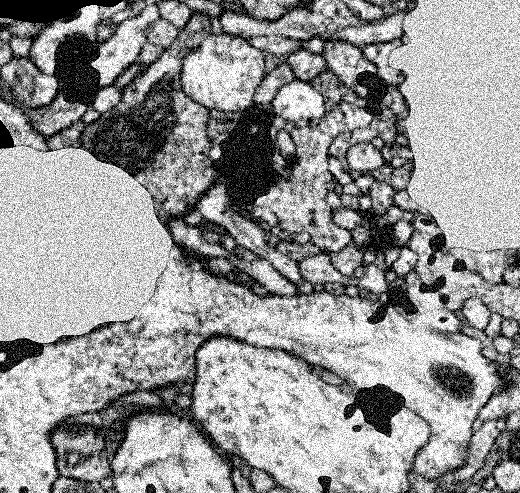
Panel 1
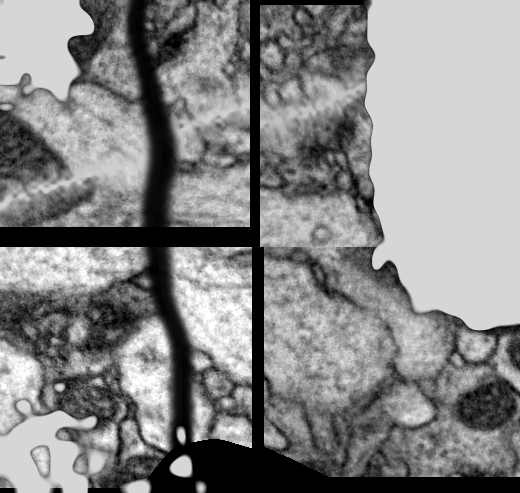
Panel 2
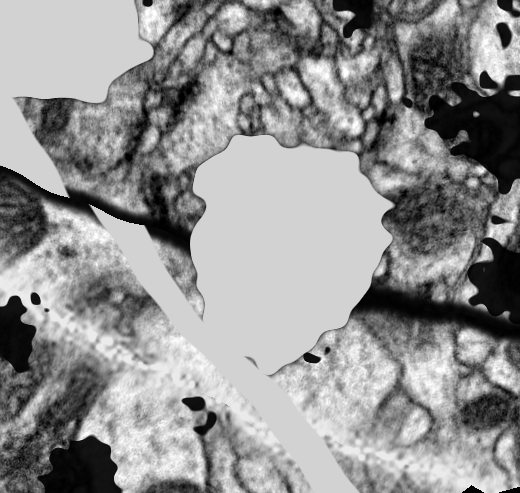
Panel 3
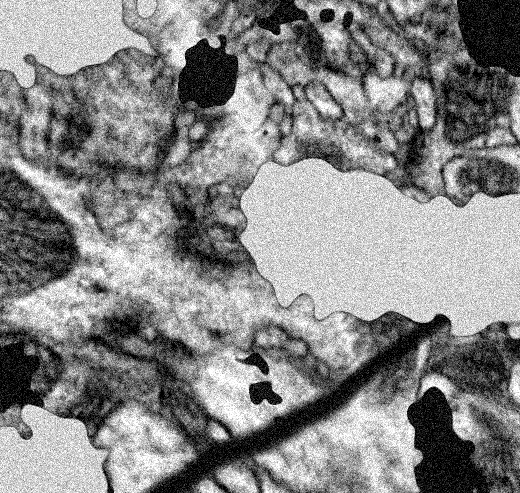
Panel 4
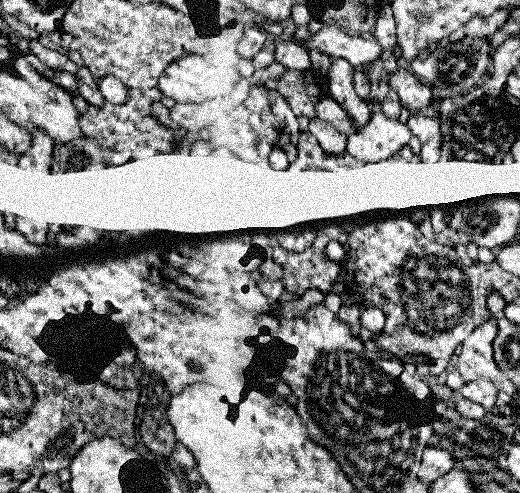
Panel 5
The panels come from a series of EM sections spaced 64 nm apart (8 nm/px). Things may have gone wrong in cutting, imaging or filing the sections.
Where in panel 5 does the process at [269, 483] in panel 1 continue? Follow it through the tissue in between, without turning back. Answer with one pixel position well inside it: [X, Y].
[182, 457]

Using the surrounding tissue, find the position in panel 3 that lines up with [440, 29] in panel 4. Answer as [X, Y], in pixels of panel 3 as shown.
[403, 0]

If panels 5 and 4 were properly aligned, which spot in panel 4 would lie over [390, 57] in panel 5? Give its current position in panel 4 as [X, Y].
[380, 22]

